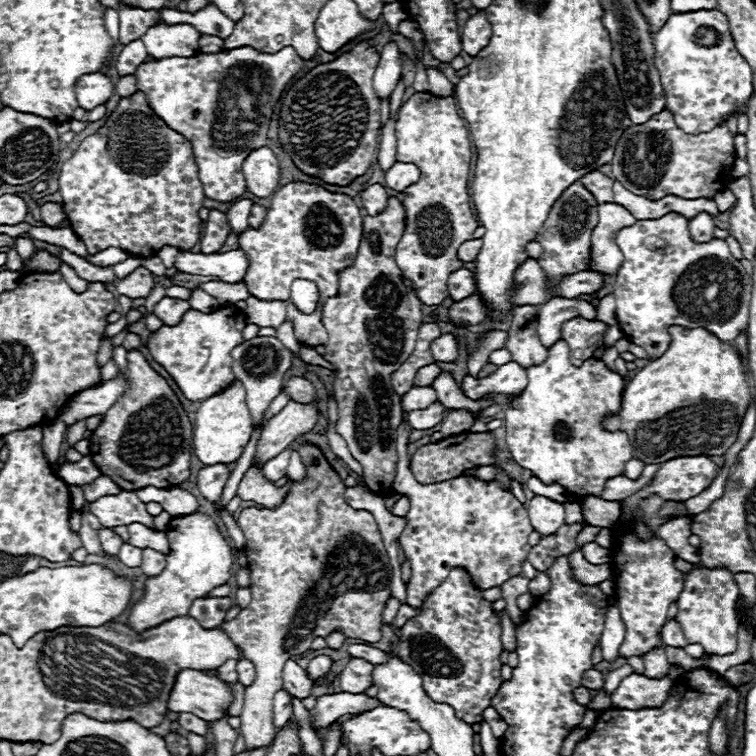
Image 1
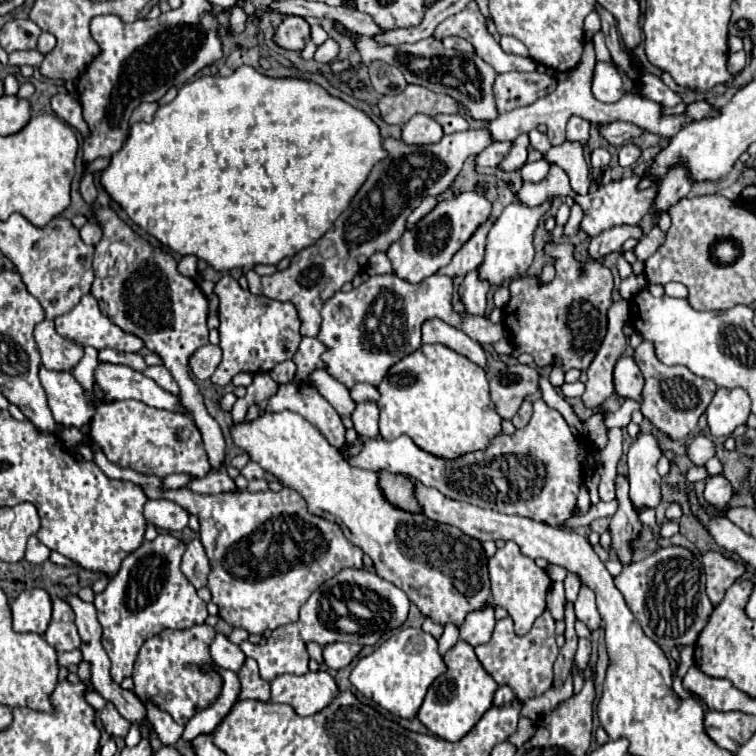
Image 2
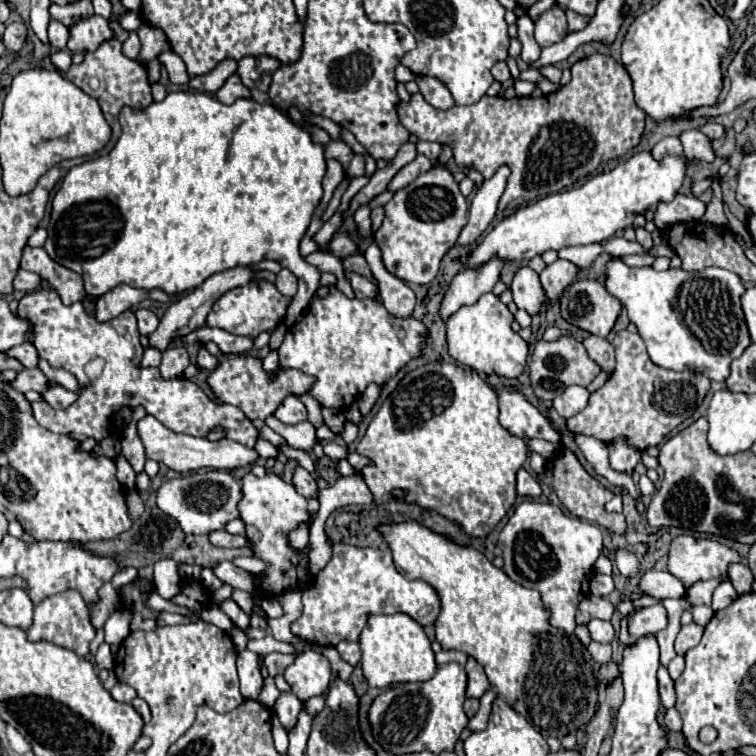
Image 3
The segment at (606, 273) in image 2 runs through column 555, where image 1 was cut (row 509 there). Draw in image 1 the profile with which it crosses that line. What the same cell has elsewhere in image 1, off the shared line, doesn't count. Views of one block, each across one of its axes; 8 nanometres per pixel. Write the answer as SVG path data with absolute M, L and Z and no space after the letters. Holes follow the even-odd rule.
M292 446L306 464L308 476L304 482L290 482L290 492L278 510L244 508L238 514L238 526L246 536L246 554L250 560L250 592L252 600L234 620L224 622L220 628L244 648L246 658L256 666L256 680L246 688L246 698L240 714L240 734L244 736L246 750L270 746L276 734L272 724L272 698L282 690L284 662L296 654L310 650L314 638L328 638L332 632L342 632L346 638L360 638L368 644L380 640L382 610L390 596L392 566L378 532L378 524L368 510L356 510L344 502L344 482L330 468L326 458L316 446Z

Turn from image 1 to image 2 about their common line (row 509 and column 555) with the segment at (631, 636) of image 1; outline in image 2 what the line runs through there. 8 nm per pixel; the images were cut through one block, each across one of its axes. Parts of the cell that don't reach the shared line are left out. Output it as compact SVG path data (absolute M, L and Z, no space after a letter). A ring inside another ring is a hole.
M548 610L534 622L532 630L524 636L514 634L514 624L510 616L498 620L490 642L480 644L474 650L484 670L496 680L498 686L510 686L518 702L542 696L546 690L552 688L552 666L558 656L558 646L554 640L554 618Z

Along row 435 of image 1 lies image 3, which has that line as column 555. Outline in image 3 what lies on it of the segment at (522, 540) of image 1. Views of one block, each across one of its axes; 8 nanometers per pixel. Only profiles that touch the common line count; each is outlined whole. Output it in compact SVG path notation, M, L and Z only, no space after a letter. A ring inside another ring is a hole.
M568 386L562 394L554 398L554 408L560 416L570 418L586 408L588 398L590 398L590 392L584 386Z

